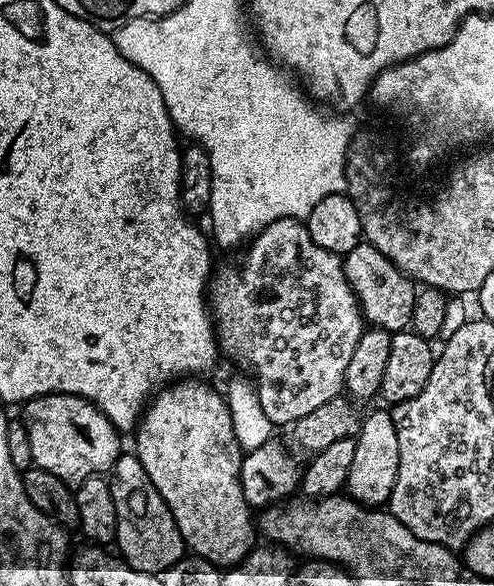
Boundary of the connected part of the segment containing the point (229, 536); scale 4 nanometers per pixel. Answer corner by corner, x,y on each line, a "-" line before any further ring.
194,376
175,380
150,399
138,420
134,436
133,449
140,464
144,464
144,472
148,472
148,480
156,484
156,492
160,492
164,504
168,504
168,512
172,512
176,520
185,549
217,568
237,566
252,549
250,537
254,530
256,534
256,526
250,523
252,507
244,500
244,488
240,484
244,451
238,446
232,430
232,416
225,397
219,391
217,394
206,380

